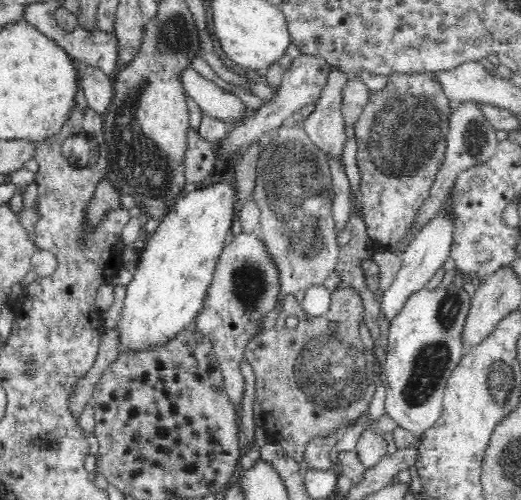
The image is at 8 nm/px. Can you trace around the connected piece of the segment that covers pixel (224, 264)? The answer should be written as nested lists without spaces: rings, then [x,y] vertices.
[[[241,232],[225,244],[203,308],[199,310],[195,320],[196,331],[213,343],[220,372],[224,376],[224,386],[232,402],[236,404],[237,414],[241,413],[241,400],[245,391],[244,377],[240,371],[244,346],[262,331],[262,319],[266,314],[272,314],[272,310],[278,306],[279,275],[280,272],[273,263],[273,258],[266,252],[261,238]]]

